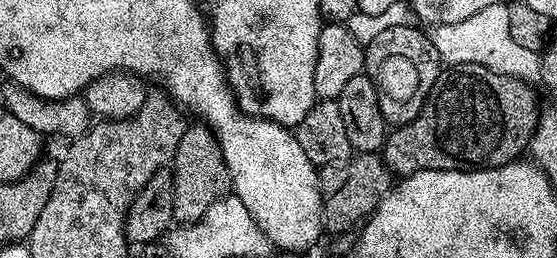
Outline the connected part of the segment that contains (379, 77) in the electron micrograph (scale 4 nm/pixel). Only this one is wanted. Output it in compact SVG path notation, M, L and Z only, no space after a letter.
M409 23L393 26L364 46L364 72L375 83L379 111L383 111L383 119L389 127L406 125L419 115L439 72L439 58L432 40L412 27Z

